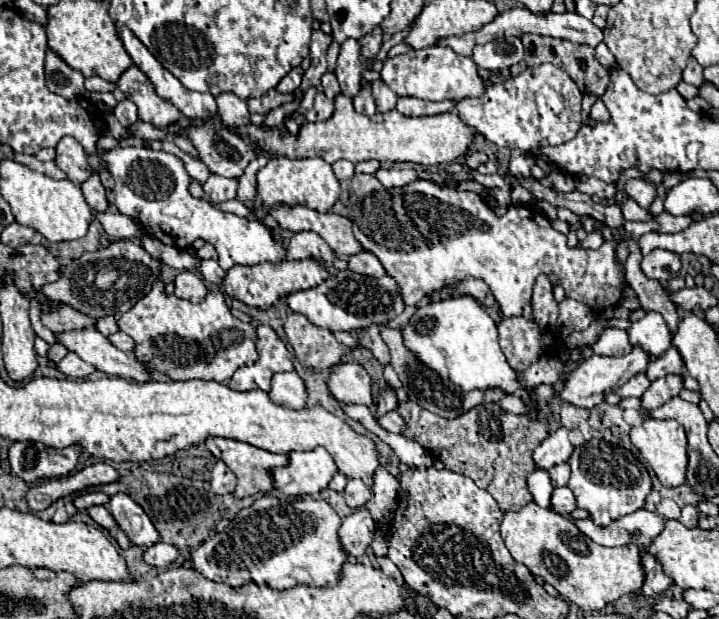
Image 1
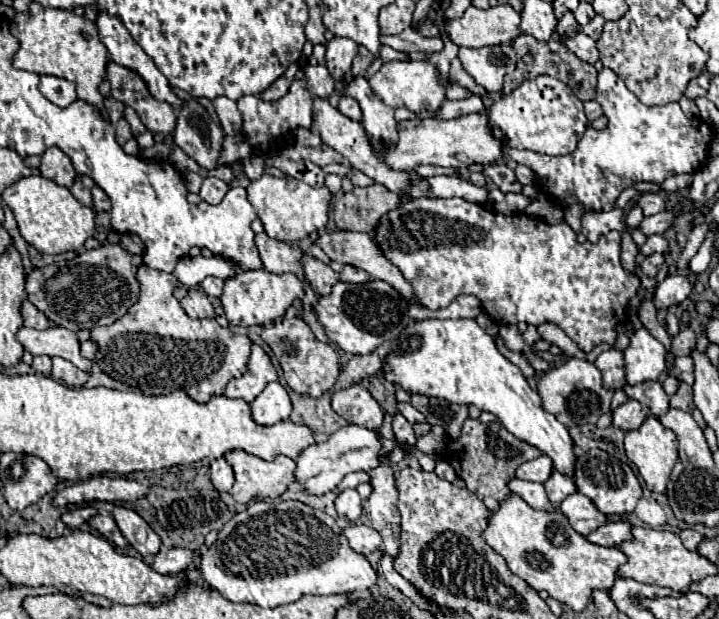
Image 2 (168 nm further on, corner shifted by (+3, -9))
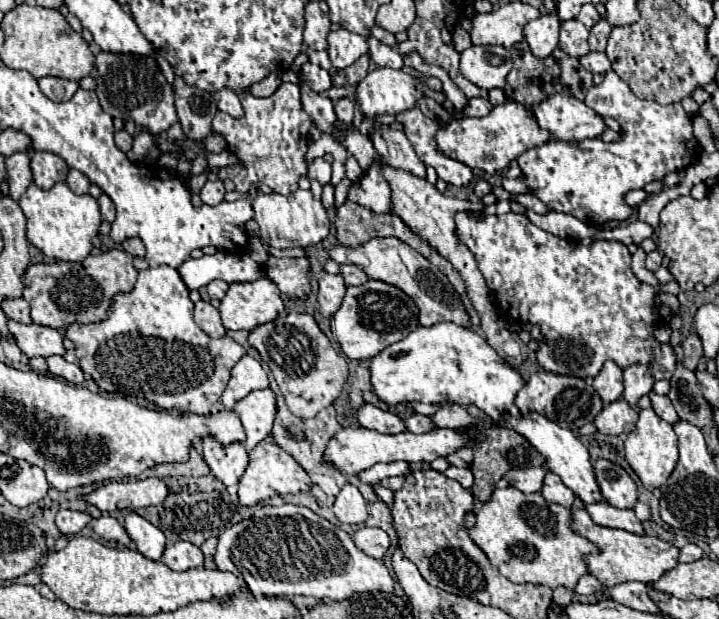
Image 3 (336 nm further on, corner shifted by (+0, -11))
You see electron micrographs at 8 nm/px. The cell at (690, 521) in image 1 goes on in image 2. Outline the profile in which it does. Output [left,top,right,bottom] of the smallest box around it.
[679,529,703,551]

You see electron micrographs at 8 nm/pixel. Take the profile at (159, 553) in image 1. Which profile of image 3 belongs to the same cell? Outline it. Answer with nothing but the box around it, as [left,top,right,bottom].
[162,543,204,571]

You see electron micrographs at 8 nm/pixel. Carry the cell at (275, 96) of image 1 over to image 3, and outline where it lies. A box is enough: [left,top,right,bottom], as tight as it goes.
[212,83,312,195]

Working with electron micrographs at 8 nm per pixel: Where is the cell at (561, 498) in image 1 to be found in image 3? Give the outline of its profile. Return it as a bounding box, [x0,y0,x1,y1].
[584,501,644,533]

